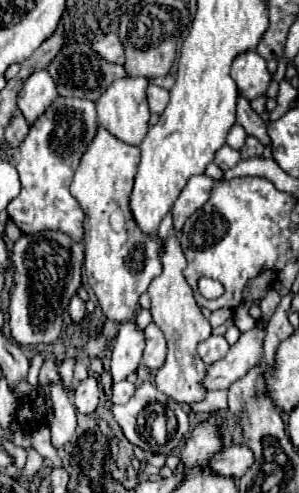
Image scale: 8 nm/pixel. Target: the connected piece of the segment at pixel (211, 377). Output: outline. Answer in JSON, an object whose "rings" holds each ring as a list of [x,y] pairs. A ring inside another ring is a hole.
{"rings":[[[255,328],[255,330],[241,334],[237,344],[231,346],[231,350],[227,352],[225,358],[207,366],[207,372],[205,372],[205,378],[201,384],[207,390],[229,388],[229,384],[233,384],[235,380],[245,376],[245,372],[249,372],[249,368],[263,362],[263,338],[265,338],[263,328]]]}

